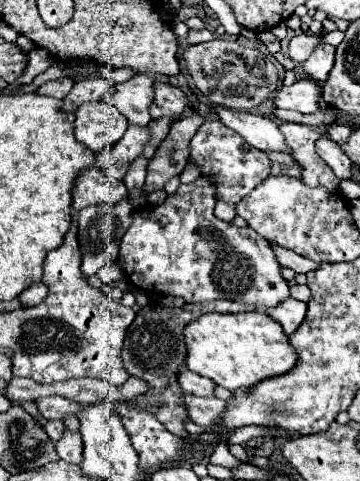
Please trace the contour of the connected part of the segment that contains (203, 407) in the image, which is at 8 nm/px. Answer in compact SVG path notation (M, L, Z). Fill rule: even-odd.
M183 392L183 406L189 412L189 418L199 426L211 426L213 422L219 422L221 410L225 408L225 402L219 398L199 398L193 394Z

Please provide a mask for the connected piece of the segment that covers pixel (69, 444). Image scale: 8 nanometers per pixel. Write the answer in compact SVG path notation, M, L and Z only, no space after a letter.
M65 430L63 436L55 442L55 450L61 460L71 462L71 464L81 464L81 458L83 458L81 434L73 430Z

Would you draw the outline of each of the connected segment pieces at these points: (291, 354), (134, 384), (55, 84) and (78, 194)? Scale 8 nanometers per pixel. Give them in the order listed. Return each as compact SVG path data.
M241 312L241 314L203 314L197 320L189 322L185 326L185 346L187 346L187 360L185 366L191 372L197 372L199 376L211 378L215 384L227 388L227 390L237 390L241 386L249 388L255 386L257 382L285 374L289 366L295 366L297 354L287 342L287 334L281 330L281 324L273 322L267 314L263 312Z
M129 378L131 382L125 382L121 388L119 388L119 402L125 402L129 398L133 398L133 394L143 394L145 390L145 382L141 382L139 378Z
M59 78L59 80L51 80L51 82L45 82L41 84L35 94L41 94L41 96L51 96L51 98L63 98L73 86L73 80L71 78Z
M95 166L85 168L73 184L71 190L71 208L81 210L91 204L101 204L101 202L119 202L121 198L127 196L127 188L123 182L113 180L105 176L103 170L97 170Z

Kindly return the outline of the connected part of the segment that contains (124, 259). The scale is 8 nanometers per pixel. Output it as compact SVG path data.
M199 176L199 178L197 178L195 182L191 182L191 184L181 184L181 186L177 188L177 192L175 192L175 194L169 194L163 204L137 208L137 210L133 212L133 224L131 224L129 230L125 232L125 236L123 236L123 240L121 240L121 248L119 248L119 266L121 266L121 270L125 272L125 278L127 278L135 288L139 288L139 290L143 290L143 292L147 292L147 294L181 296L185 302L203 302L203 300L219 300L219 298L223 298L223 300L235 300L235 302L253 304L253 306L257 306L259 310L269 310L269 308L281 304L283 300L287 300L287 298L289 298L289 286L287 286L287 282L285 282L283 276L281 276L281 270L279 270L281 266L279 266L279 262L277 262L277 258L275 258L275 254L273 254L269 242L267 242L265 238L261 238L261 236L259 236L253 228L249 228L249 226L237 228L237 226L233 226L233 224L229 224L229 222L219 220L219 218L213 214L215 202L217 202L217 198L215 198L215 186L211 184L209 178Z

